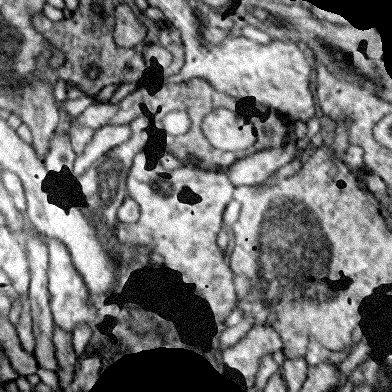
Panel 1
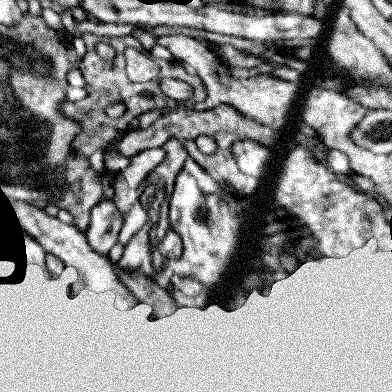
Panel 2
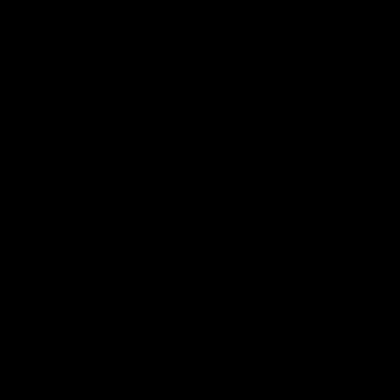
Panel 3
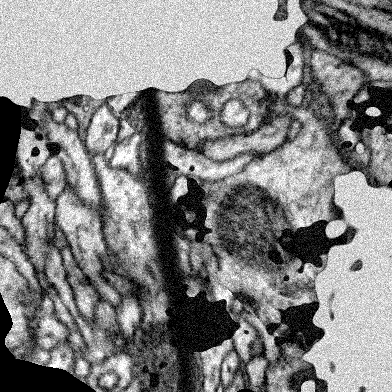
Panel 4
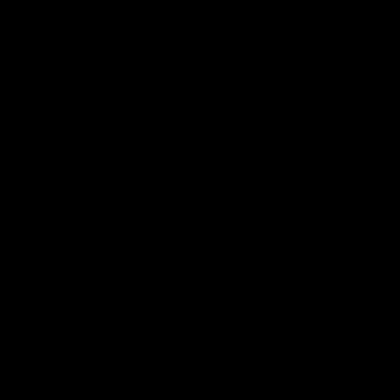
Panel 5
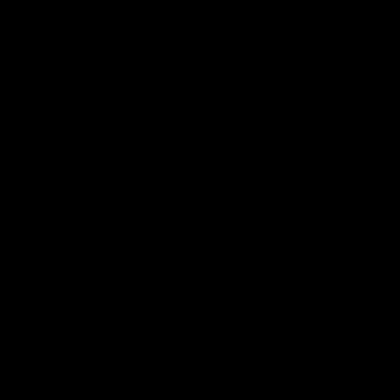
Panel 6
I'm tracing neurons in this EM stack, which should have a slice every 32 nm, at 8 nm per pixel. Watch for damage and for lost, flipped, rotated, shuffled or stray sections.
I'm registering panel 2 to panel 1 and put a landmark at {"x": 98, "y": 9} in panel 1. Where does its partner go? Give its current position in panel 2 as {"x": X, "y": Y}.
{"x": 106, "y": 52}

